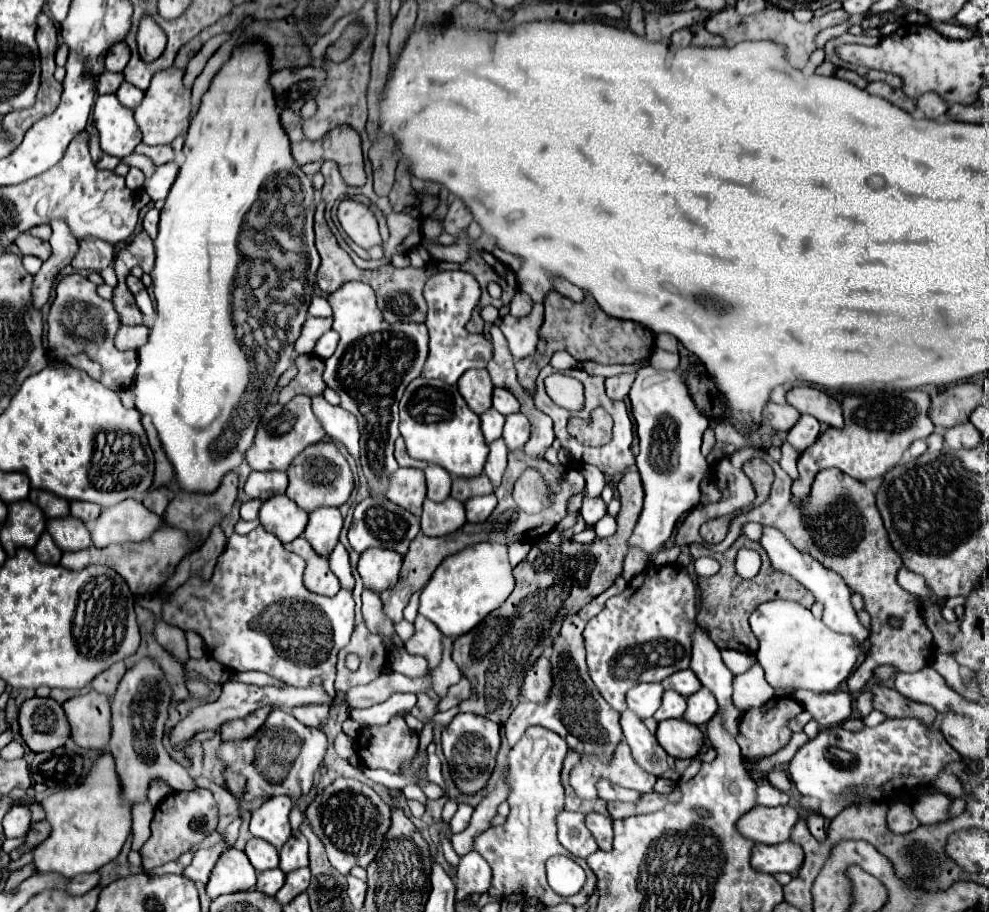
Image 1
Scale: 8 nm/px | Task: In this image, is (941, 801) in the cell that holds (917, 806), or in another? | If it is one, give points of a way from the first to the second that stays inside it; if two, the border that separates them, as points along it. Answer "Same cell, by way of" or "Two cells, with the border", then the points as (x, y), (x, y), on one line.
Same cell, by way of (929, 802)

